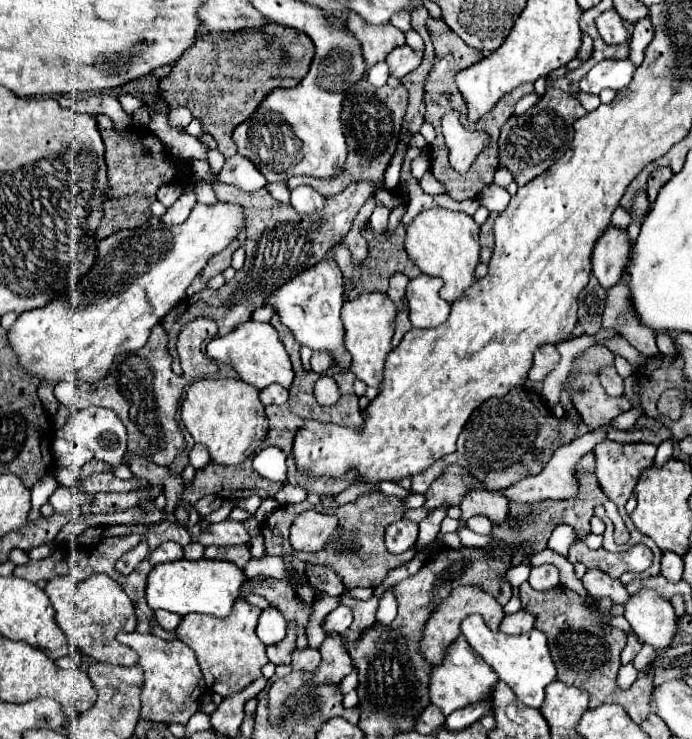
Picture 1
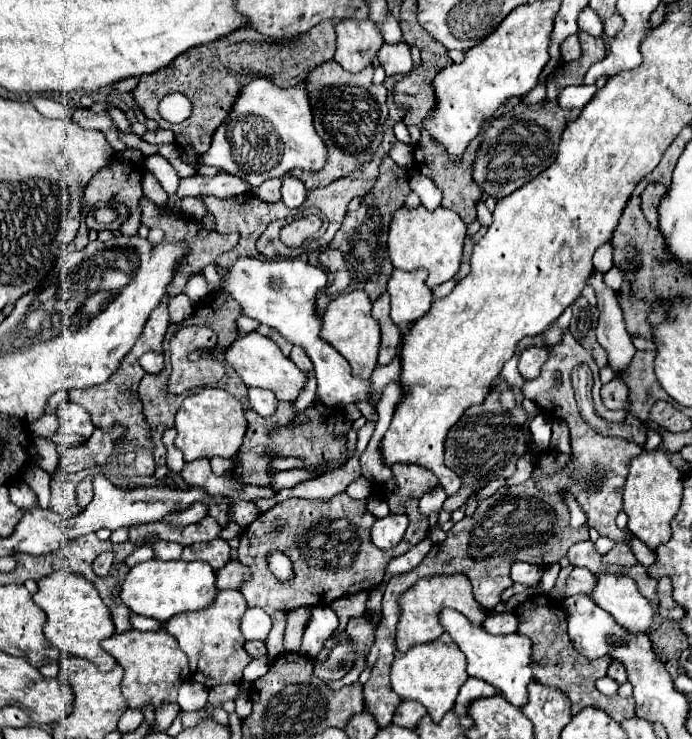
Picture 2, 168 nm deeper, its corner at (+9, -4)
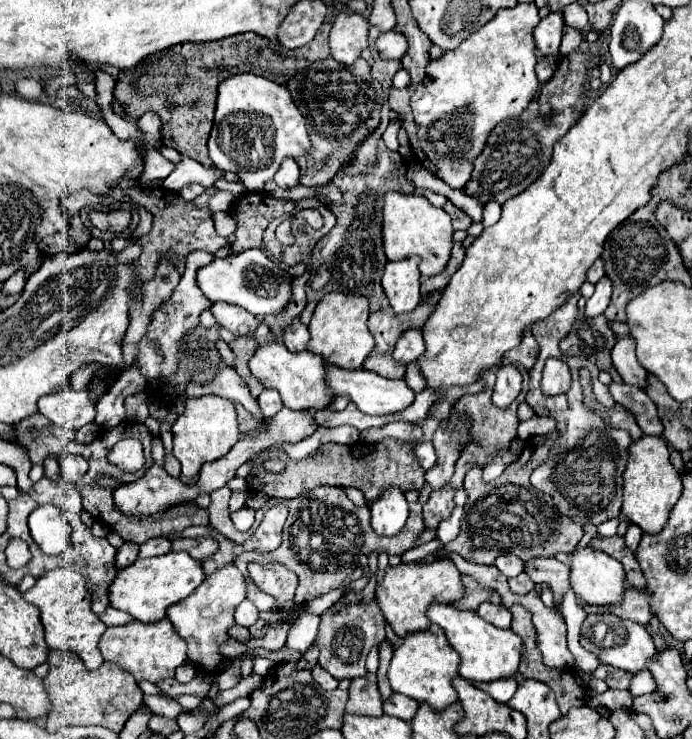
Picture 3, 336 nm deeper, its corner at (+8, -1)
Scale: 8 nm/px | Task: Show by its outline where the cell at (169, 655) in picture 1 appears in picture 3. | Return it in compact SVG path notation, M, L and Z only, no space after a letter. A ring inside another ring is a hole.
M168 619L156 623L142 623L132 621L120 627L108 627L106 633L100 637L100 651L106 661L118 663L124 671L128 671L136 681L152 681L158 683L162 679L172 679L176 667L186 663L186 643L174 631Z

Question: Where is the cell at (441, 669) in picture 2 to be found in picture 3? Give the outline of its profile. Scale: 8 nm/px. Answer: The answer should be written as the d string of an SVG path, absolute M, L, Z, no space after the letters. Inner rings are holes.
M430 625L428 631L412 633L400 641L390 661L388 679L394 693L402 693L420 703L428 703L434 711L442 711L450 707L450 703L458 701L458 693L452 687L452 681L458 677L460 655L448 645L448 639L438 625Z

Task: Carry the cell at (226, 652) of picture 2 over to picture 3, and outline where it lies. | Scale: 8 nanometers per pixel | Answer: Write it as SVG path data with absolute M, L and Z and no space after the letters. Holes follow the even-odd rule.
M234 565L218 569L214 575L208 575L204 583L182 603L174 603L168 609L168 619L172 621L178 635L188 643L188 659L202 669L204 673L218 673L226 663L220 653L220 645L228 641L228 631L234 627L234 609L246 599L246 583L242 573Z

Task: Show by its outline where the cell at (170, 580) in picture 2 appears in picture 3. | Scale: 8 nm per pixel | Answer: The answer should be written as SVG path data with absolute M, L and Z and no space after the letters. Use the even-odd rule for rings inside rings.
M170 551L162 557L138 559L130 567L120 569L118 577L110 585L110 607L126 611L142 623L154 623L166 617L170 605L190 597L204 579L206 575L202 571L202 563L192 559L184 551L180 553Z

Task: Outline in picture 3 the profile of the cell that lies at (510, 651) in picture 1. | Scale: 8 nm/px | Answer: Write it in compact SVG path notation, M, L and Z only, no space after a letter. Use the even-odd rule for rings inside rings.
M430 605L428 619L440 625L448 643L460 653L460 675L468 681L496 681L518 675L522 661L522 639L510 629L498 629L470 611L460 611L452 605Z

